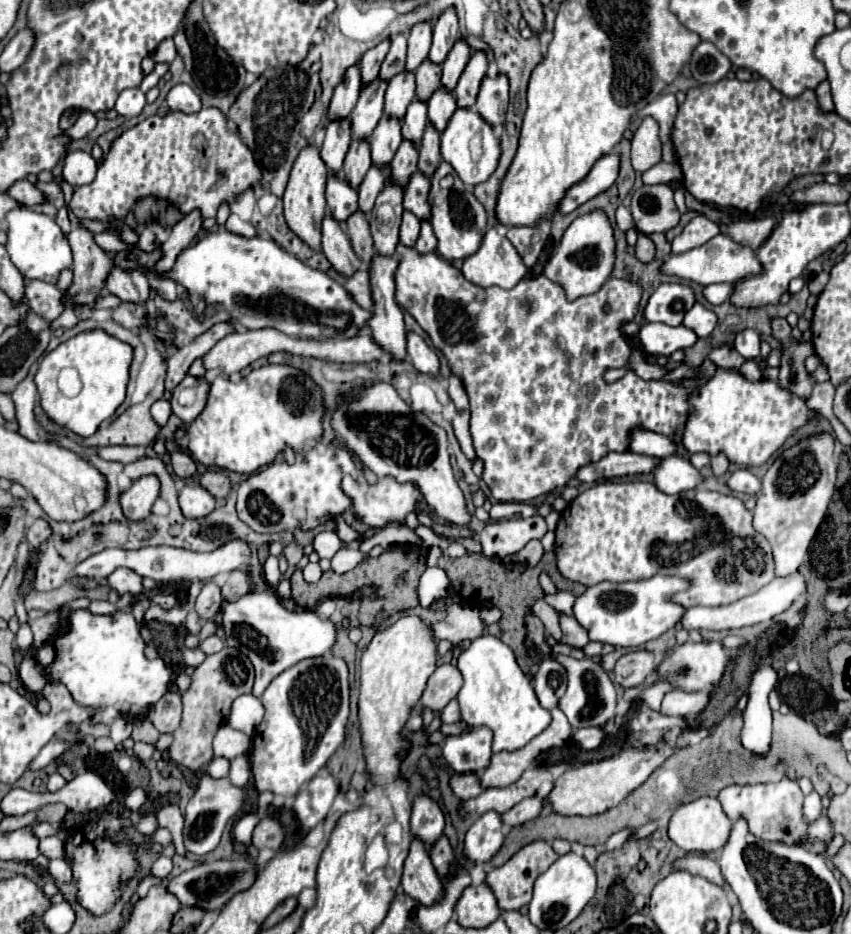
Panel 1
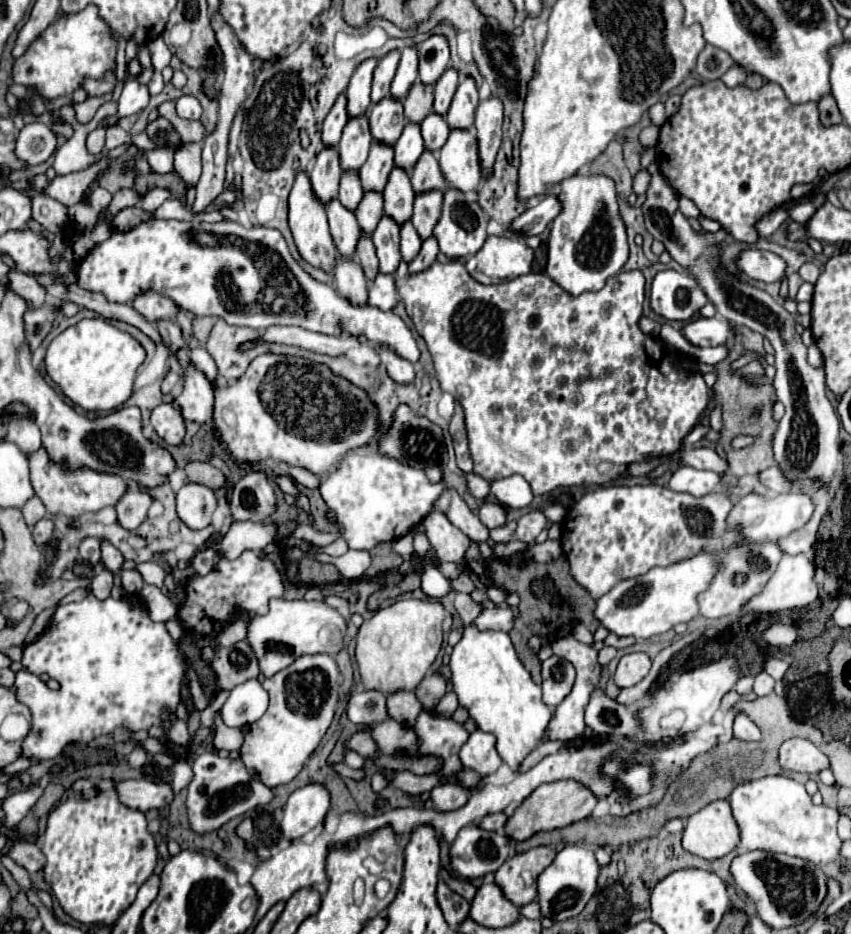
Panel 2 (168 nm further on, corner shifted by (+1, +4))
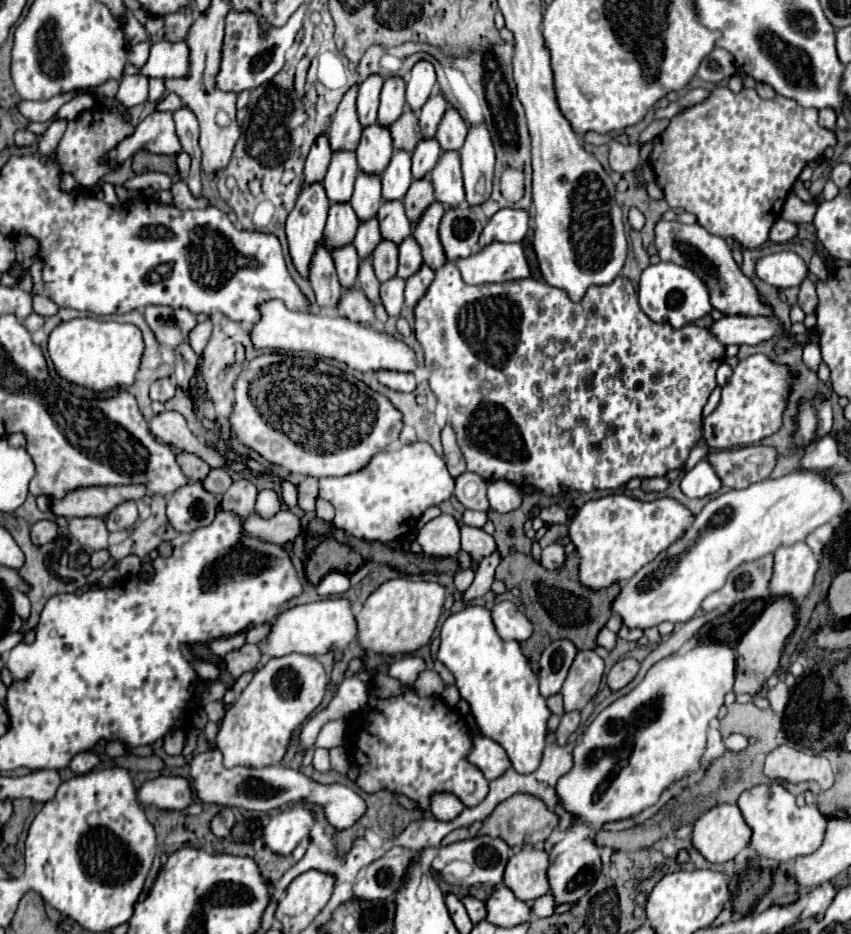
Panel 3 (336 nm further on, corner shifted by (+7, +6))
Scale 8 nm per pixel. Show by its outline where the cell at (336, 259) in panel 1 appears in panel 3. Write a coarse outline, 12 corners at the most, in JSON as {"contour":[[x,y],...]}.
{"contour":[[359,286],[343,292],[337,314],[375,324],[373,304]]}

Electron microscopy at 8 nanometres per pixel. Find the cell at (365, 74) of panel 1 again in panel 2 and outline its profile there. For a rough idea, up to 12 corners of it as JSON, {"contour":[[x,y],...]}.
{"contour":[[377,58],[363,60],[347,86],[347,116],[371,106]]}

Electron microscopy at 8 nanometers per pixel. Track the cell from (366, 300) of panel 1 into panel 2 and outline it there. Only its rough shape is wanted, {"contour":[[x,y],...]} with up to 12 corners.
{"contour":[[391,274],[369,282],[369,304],[391,310],[397,288]]}

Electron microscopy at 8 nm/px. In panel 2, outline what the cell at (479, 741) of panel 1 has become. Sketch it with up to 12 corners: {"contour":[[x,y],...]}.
{"contour":[[475,730],[459,750],[483,776],[501,766],[495,736]]}

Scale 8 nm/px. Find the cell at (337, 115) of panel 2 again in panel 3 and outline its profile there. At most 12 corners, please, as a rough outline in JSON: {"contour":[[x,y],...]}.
{"contour":[[321,136],[305,162],[305,184],[325,178],[329,140]]}

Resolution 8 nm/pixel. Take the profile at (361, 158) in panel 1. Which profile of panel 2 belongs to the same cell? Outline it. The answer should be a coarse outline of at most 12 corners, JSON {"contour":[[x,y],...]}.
{"contour":[[343,170],[341,204],[355,210],[363,186],[359,170]]}

